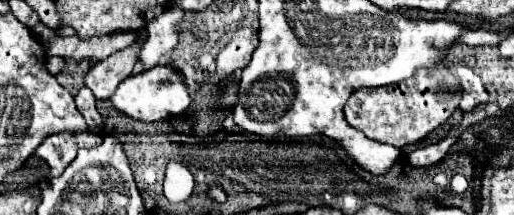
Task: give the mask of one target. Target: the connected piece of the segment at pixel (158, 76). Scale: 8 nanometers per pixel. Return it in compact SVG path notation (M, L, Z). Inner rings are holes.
M154 66L154 68L150 68L150 72L140 72L140 74L128 76L126 80L122 80L122 84L118 84L118 88L110 100L116 110L124 112L130 118L144 120L144 122L154 122L160 118L182 114L192 102L184 76L176 66Z

